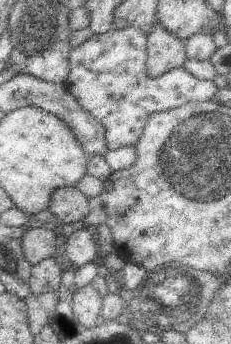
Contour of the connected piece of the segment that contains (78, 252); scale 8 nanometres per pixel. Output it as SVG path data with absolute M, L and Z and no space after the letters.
M89 227L81 229L81 231L75 231L67 239L63 252L75 269L99 260L100 252L96 241L95 232Z

